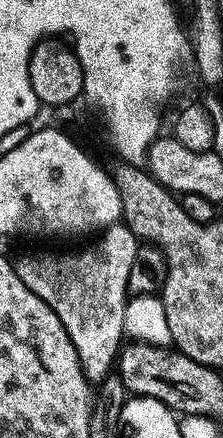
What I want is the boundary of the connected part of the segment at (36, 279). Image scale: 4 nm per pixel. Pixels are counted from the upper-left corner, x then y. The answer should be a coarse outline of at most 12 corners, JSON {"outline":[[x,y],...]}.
{"outline":[[140,241],[16,260],[64,322],[86,376],[115,371]]}

